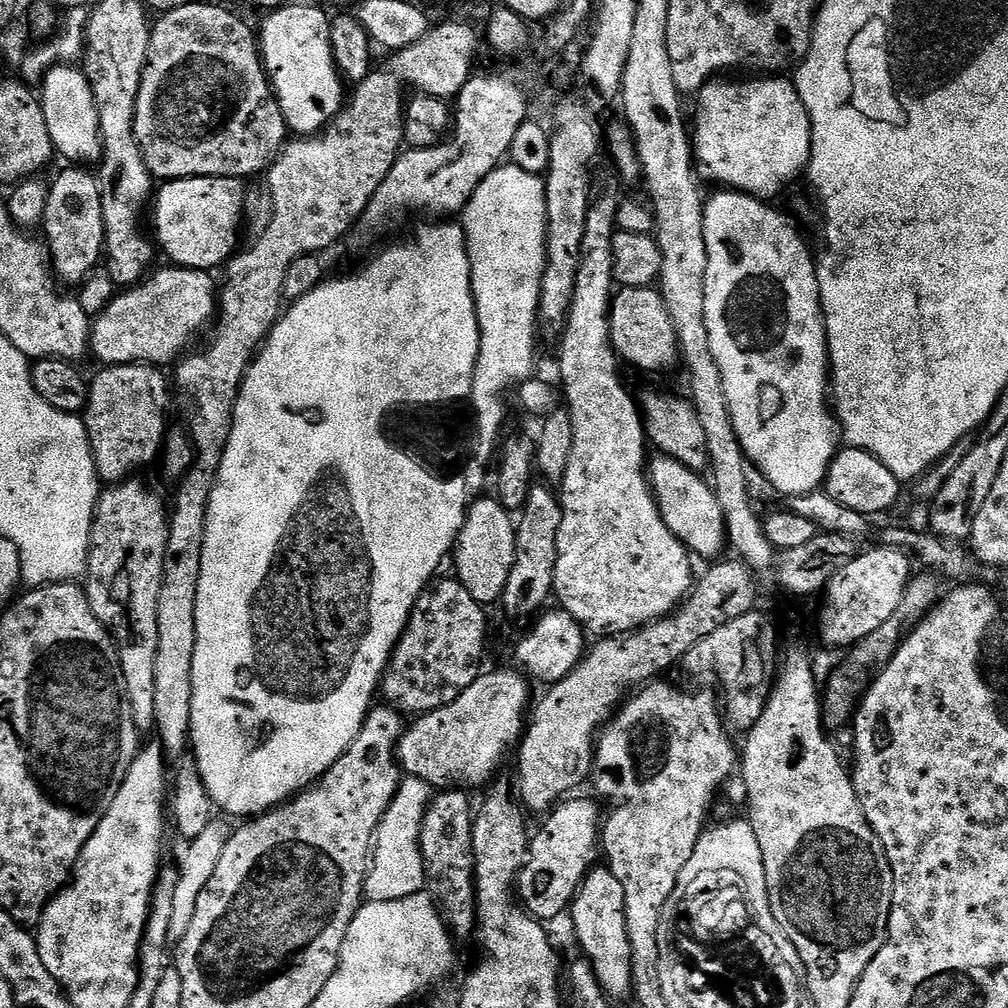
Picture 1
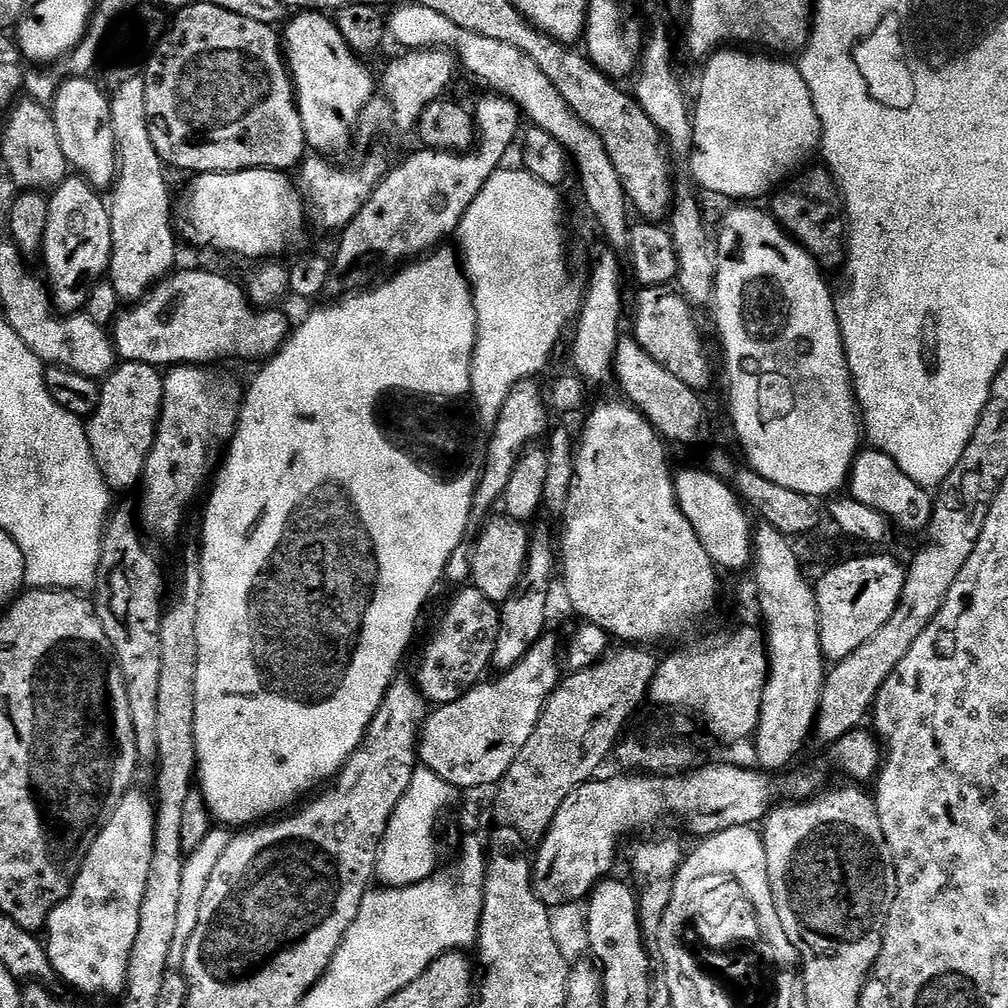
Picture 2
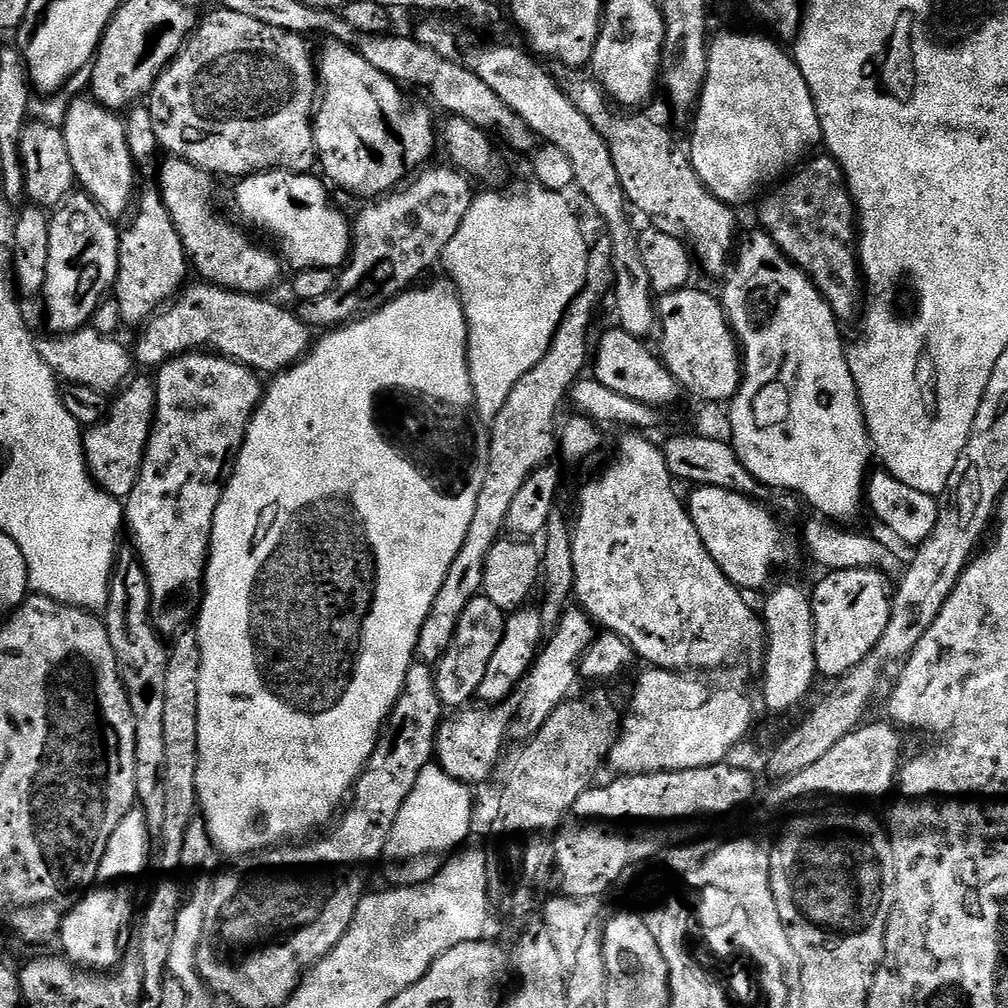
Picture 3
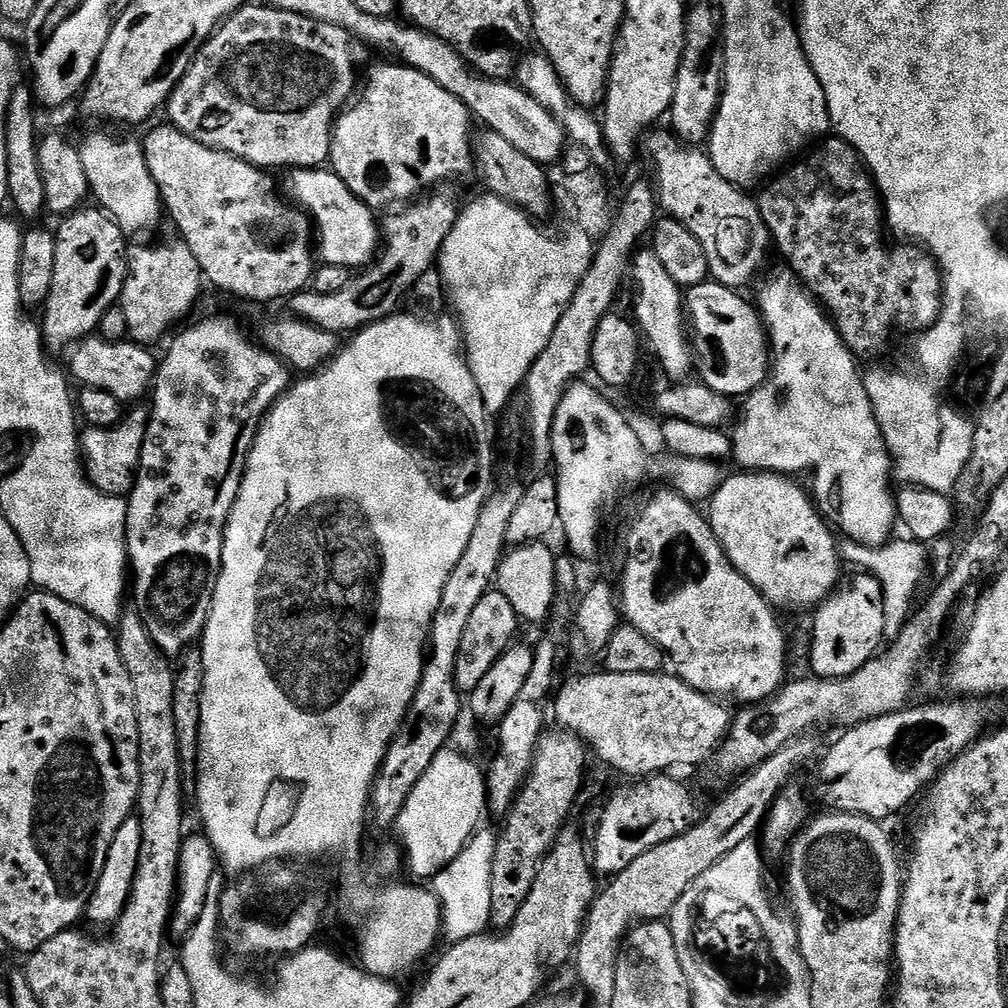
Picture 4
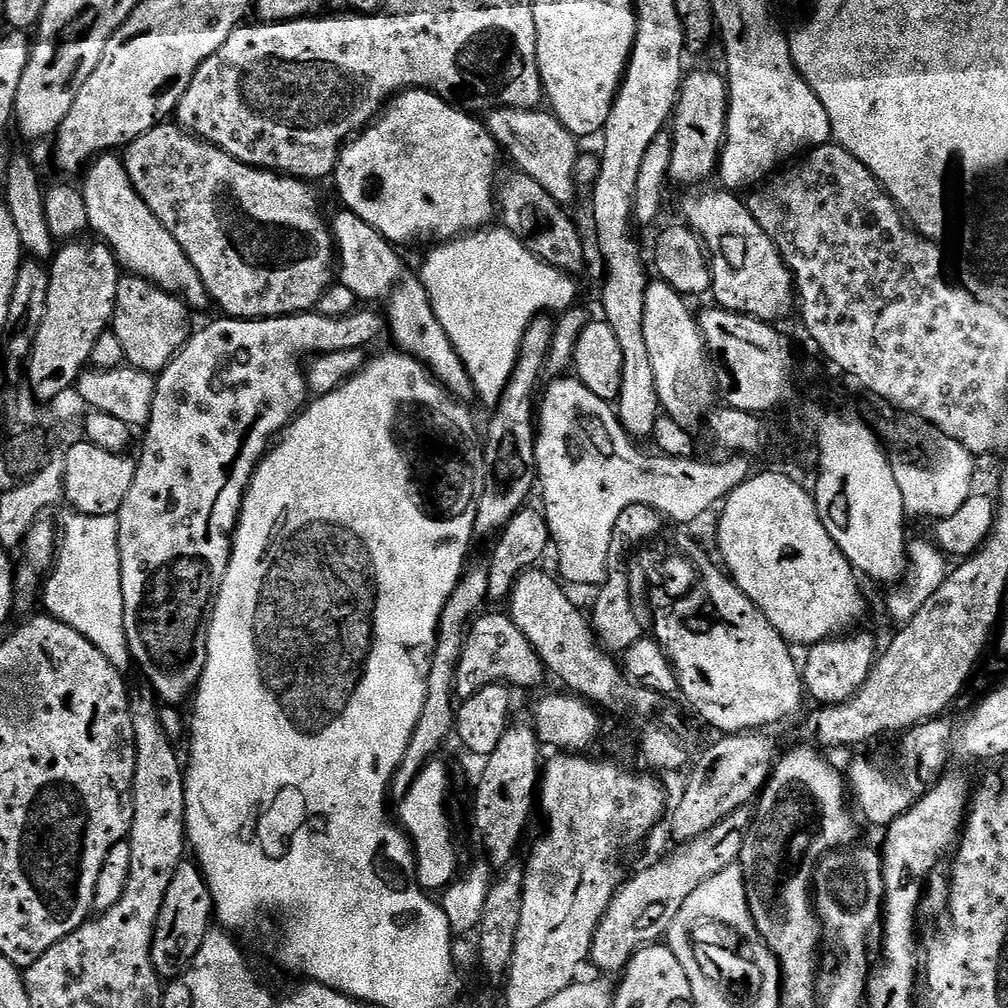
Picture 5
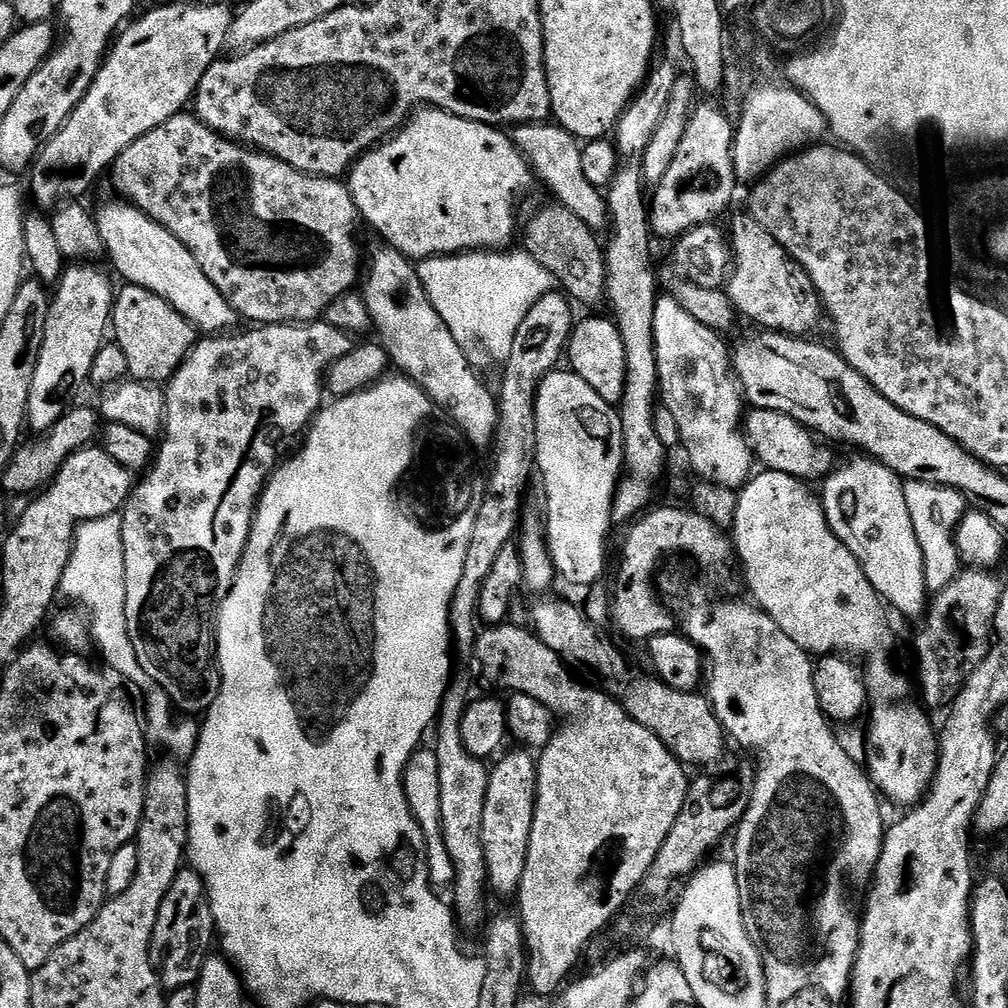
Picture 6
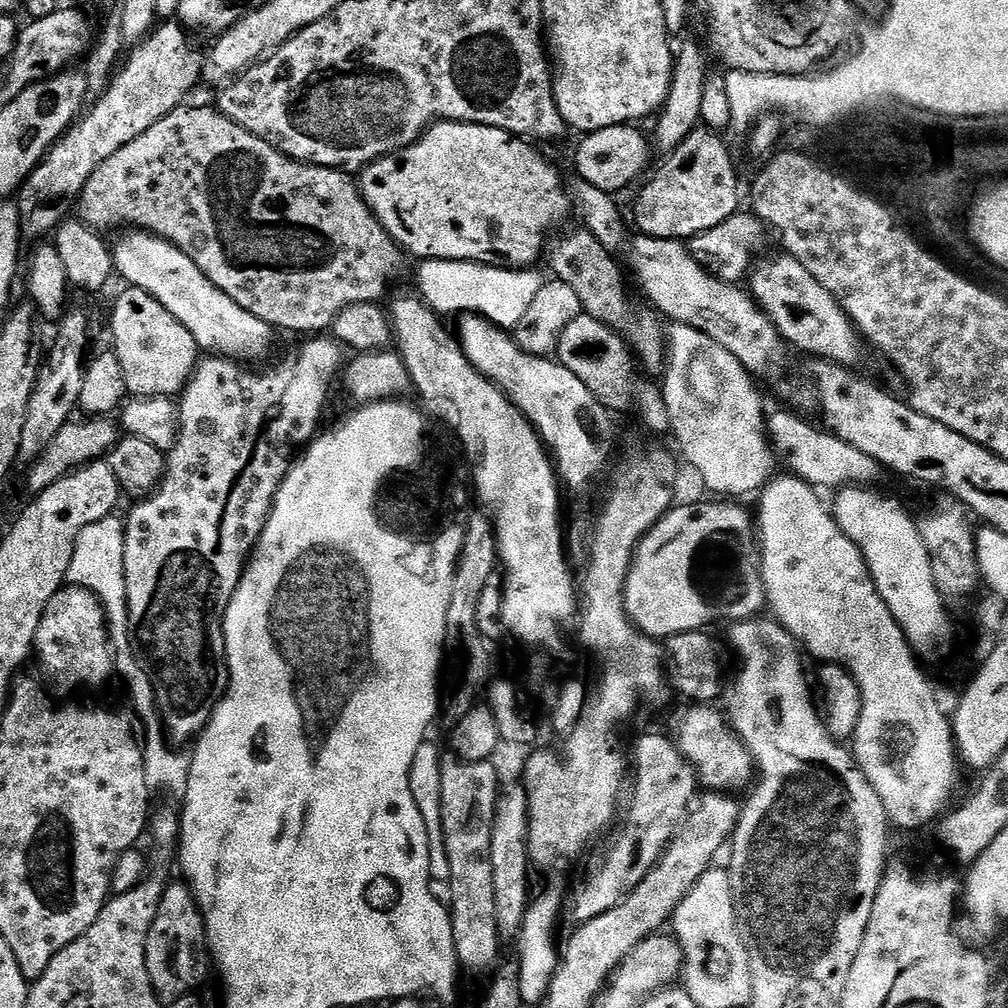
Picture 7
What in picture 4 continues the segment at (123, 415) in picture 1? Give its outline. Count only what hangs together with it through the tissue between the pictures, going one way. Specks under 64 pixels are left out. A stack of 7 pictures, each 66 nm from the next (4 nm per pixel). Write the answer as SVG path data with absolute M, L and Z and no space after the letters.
M133 407L122 422L107 430L88 430L82 436L82 468L86 480L97 493L108 498L124 498L136 483L136 472L140 468L140 455L148 429L149 409Z

